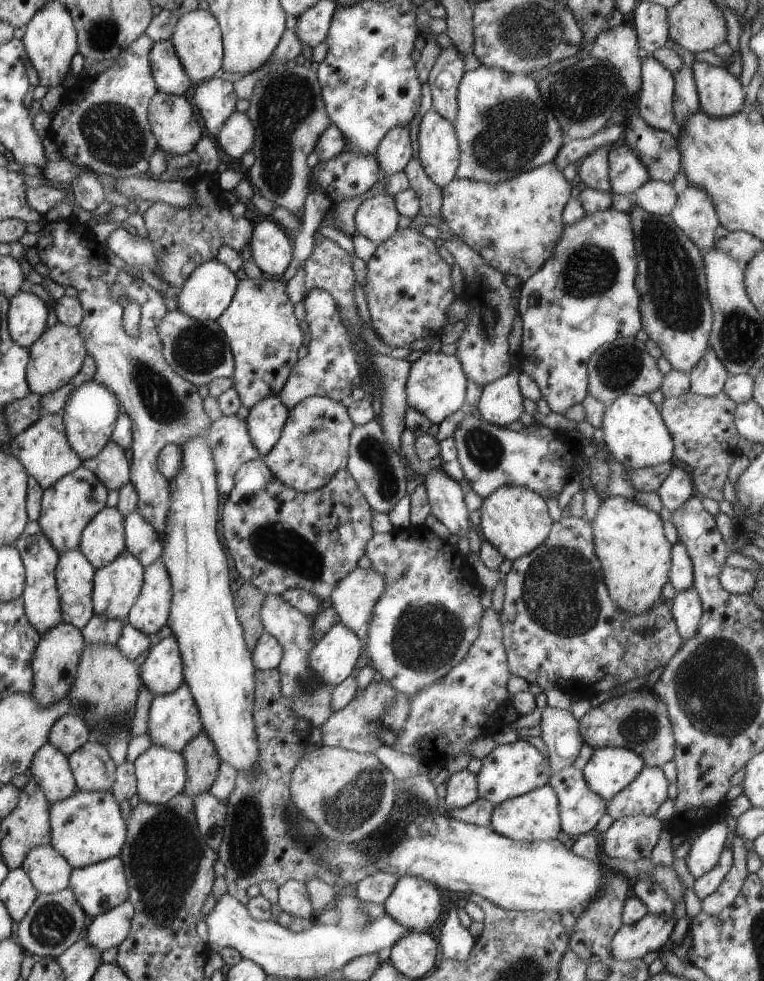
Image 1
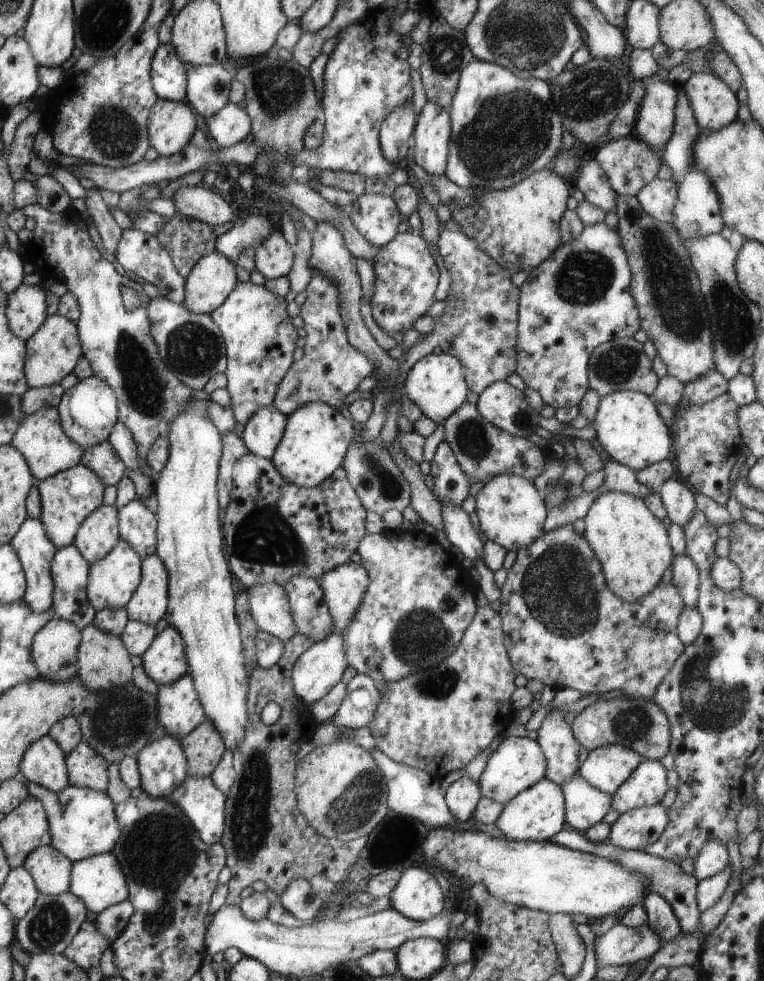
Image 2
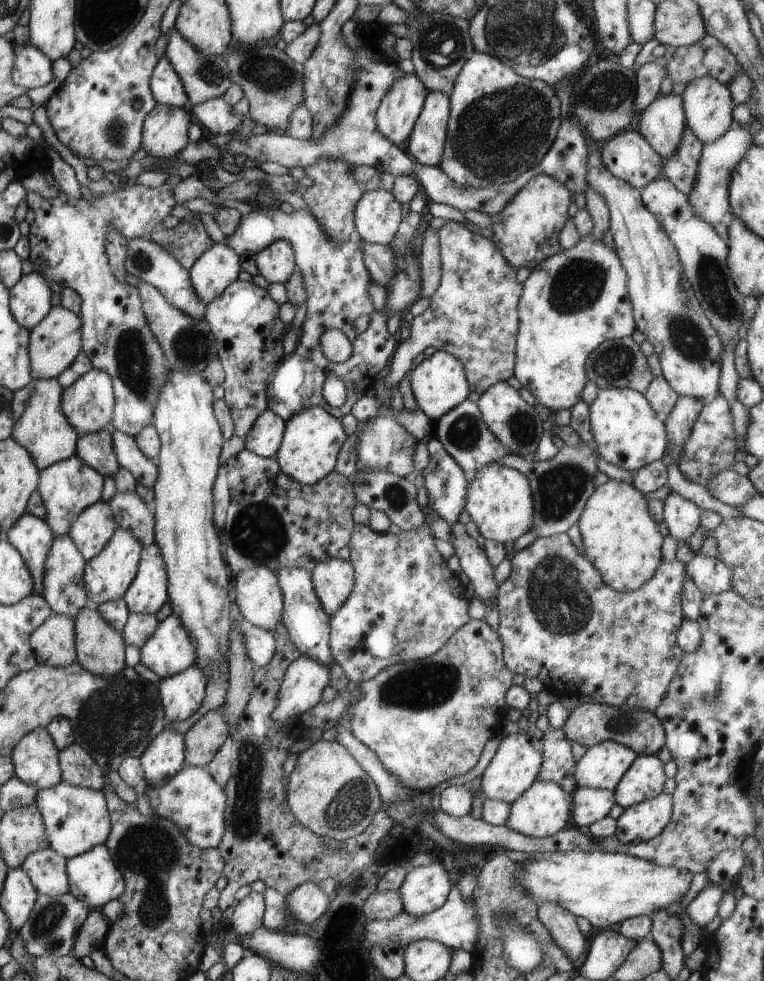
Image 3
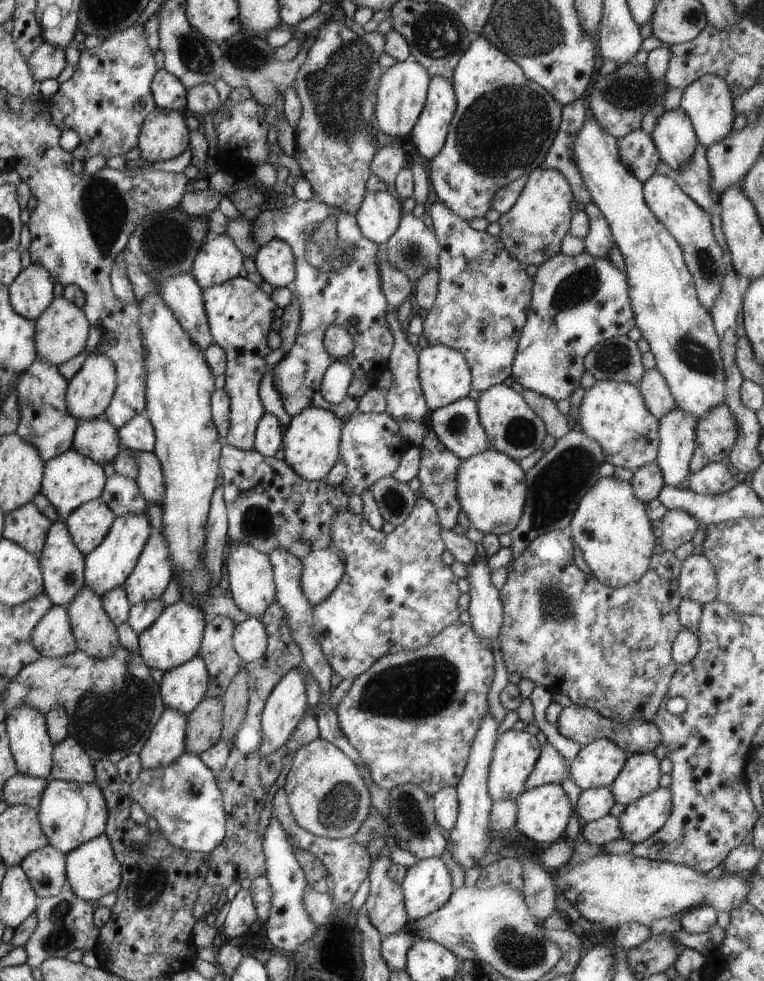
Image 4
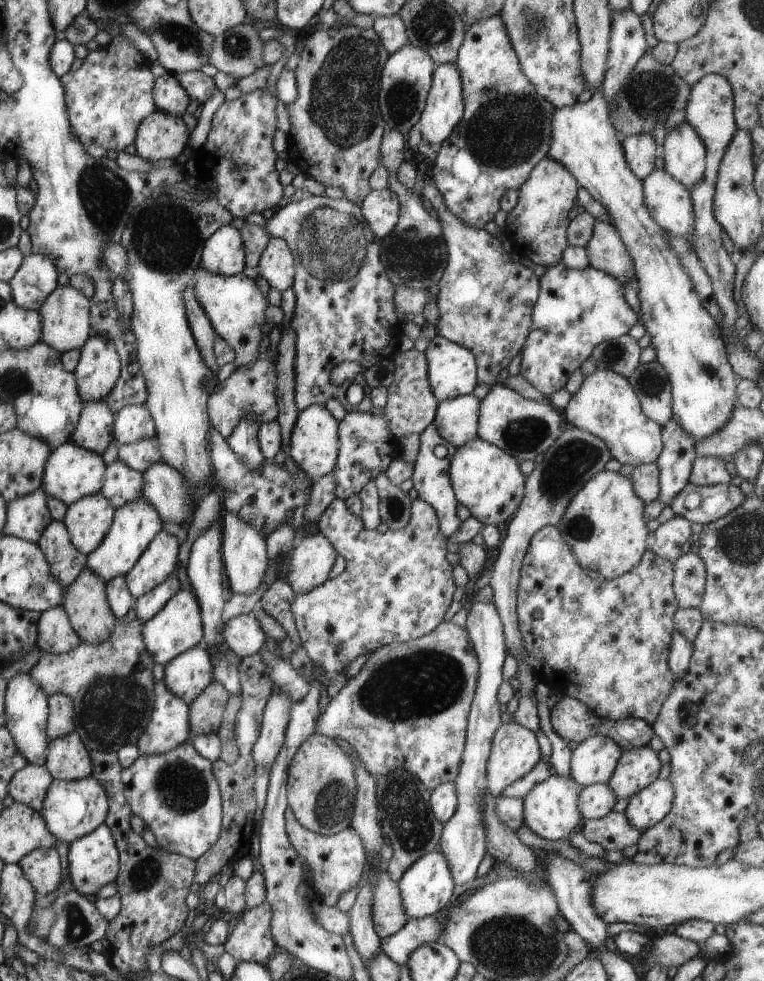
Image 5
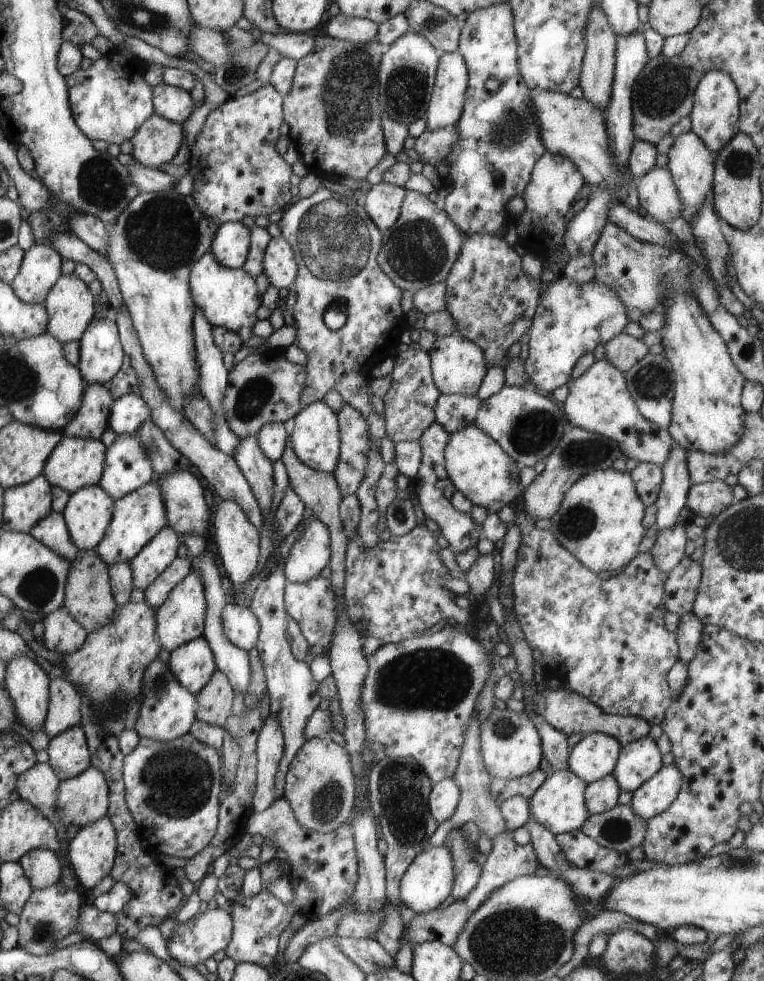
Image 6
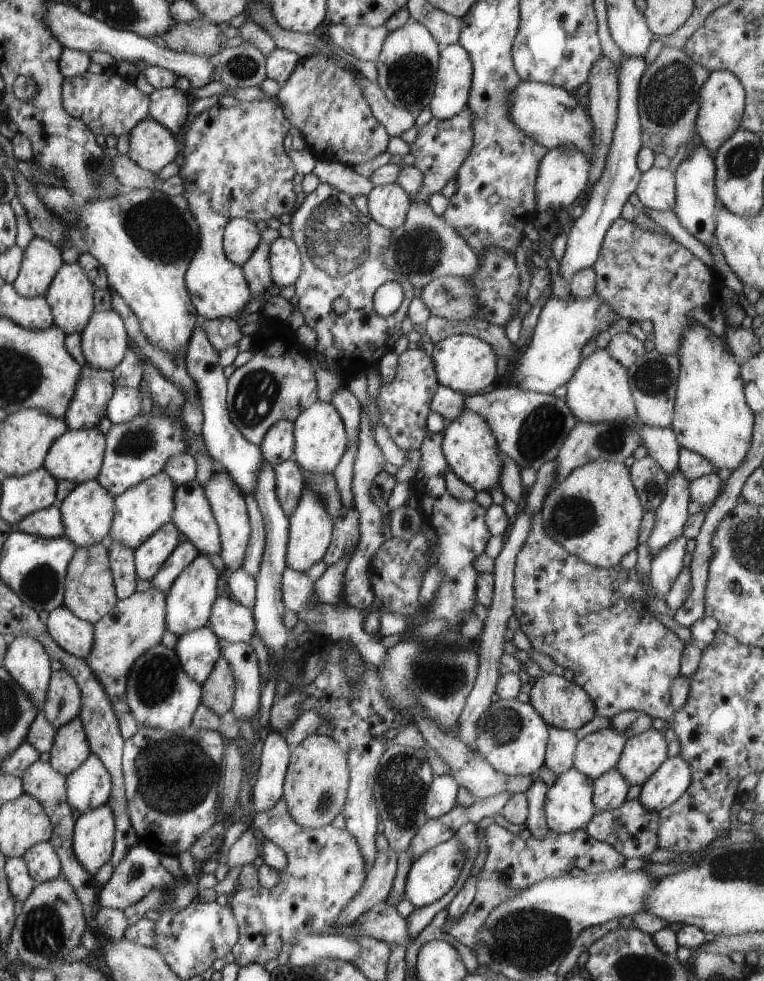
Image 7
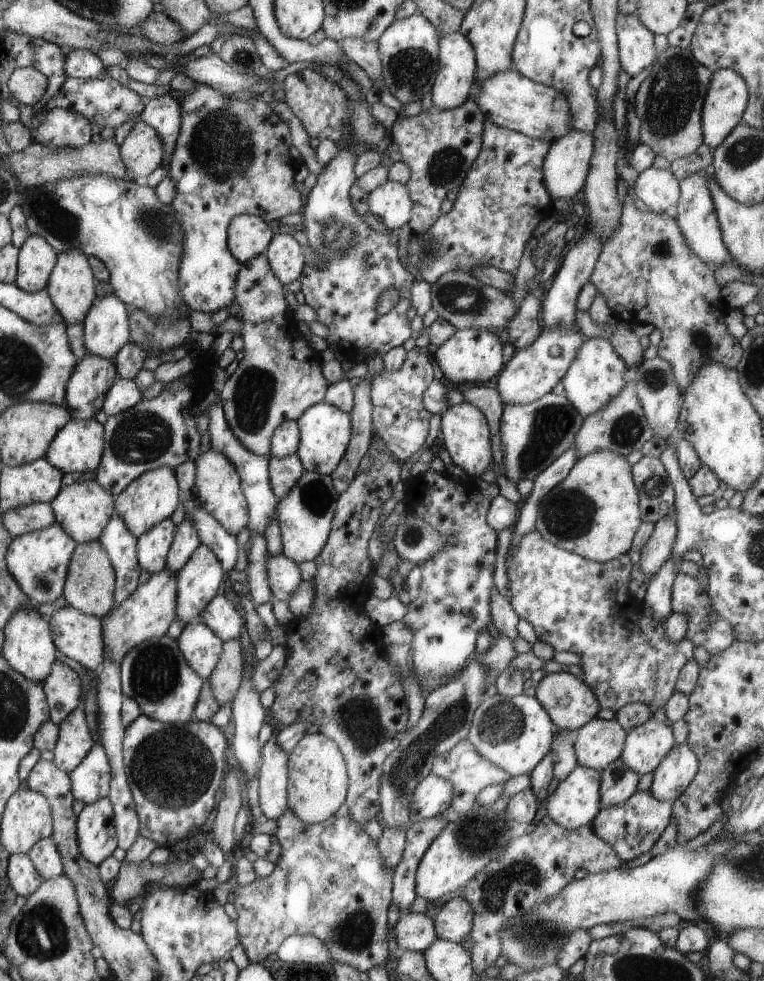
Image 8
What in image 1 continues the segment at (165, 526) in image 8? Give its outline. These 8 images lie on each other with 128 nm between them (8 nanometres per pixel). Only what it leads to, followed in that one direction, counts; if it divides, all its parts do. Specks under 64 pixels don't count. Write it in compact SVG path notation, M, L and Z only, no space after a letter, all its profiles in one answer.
M159 558L143 569L139 594L125 622L143 634L155 634L166 624L171 597L169 575Z

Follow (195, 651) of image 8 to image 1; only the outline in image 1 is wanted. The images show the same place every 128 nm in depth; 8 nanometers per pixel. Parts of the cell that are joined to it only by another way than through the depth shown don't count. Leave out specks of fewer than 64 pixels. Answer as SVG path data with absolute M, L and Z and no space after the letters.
M181 683L169 694L153 697L148 709L146 727L151 744L181 752L187 741L198 735L201 730L200 716L187 683Z

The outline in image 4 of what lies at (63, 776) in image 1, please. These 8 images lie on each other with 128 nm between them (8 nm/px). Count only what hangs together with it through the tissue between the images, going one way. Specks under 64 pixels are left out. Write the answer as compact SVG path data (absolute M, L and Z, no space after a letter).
M19 705L2 723L6 725L18 773L48 779L53 744L46 731L44 716L27 705Z

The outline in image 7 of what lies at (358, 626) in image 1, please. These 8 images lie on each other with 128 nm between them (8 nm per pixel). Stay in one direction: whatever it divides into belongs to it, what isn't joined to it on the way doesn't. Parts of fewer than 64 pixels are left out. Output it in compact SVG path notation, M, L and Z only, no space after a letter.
M305 482L297 506L287 518L289 530L286 566L299 572L305 572L315 562L322 560L331 540L332 518L327 514L318 494L314 493Z

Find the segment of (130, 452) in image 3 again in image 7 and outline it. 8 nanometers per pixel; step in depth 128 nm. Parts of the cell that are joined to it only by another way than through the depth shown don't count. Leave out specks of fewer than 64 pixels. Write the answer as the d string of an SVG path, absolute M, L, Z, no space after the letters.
M195 479L176 485L171 522L199 553L219 554L219 529L202 486Z

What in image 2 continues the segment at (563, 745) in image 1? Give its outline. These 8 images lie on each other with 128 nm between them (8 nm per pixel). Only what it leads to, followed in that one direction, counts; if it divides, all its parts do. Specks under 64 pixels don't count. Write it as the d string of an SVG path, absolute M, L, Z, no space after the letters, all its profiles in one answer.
M553 708L541 721L536 741L543 751L545 778L560 785L573 777L578 769L577 750L580 744L573 736L571 727L561 709Z

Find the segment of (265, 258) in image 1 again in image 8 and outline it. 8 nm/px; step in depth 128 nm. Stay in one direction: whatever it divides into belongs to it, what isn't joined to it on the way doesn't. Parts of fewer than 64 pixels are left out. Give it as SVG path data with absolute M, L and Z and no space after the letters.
M291 235L272 236L265 251L271 272L283 286L286 287L289 282L299 278L306 260L302 246Z

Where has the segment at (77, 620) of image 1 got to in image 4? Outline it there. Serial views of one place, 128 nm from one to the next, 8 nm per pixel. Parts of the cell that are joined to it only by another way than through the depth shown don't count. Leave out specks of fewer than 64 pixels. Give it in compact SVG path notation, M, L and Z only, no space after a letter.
M57 520L51 523L38 563L42 572L43 594L48 596L52 605L67 606L84 585L84 554L73 544L64 522Z

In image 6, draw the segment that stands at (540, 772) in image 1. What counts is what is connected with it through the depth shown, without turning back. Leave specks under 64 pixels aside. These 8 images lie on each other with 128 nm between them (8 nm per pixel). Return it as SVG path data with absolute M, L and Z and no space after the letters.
M497 705L480 724L480 753L485 770L491 777L512 779L529 774L538 767L542 756L541 741L525 711L510 712Z

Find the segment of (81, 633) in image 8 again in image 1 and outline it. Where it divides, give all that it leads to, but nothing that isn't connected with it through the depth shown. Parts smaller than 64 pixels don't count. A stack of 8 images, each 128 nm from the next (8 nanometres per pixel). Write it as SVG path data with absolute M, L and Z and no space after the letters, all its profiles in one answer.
M61 622L41 634L34 650L33 662L30 664L33 672L31 692L40 709L44 709L51 703L58 703L63 697L67 696L70 684L76 677L77 663L84 643L80 630L69 623Z

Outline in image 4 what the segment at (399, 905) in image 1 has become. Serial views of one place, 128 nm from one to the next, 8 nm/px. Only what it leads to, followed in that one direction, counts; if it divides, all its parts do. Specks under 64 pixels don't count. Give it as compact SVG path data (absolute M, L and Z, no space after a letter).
M439 857L421 859L407 867L400 887L409 921L441 908L453 890L449 870Z

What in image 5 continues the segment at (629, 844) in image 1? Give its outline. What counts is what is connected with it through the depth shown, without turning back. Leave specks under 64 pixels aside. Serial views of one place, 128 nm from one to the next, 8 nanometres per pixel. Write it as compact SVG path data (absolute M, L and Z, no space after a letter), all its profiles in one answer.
M657 777L643 790L630 796L623 813L631 826L643 832L669 812L673 795L670 780Z

